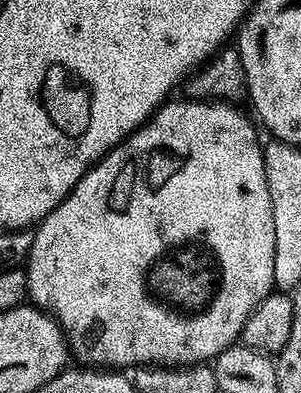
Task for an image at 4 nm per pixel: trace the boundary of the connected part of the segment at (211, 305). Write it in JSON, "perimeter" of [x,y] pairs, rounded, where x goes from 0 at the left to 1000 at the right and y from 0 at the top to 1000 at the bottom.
{"perimeter":[[[605,249],[608,254],[558,252],[528,267],[528,277],[508,288],[498,305],[485,316],[449,328],[419,356],[405,356],[379,382],[355,389],[342,405],[302,420],[299,433],[262,455],[256,473],[236,491],[206,509],[196,522],[169,537],[156,552],[133,560],[113,583],[116,603],[110,606],[110,626],[103,644],[93,646],[83,664],[83,690],[90,697],[90,751],[100,771],[150,786],[166,802],[196,814],[209,832],[223,860],[233,893],[266,906],[266,919],[286,921],[302,931],[339,931],[355,941],[422,941],[432,926],[445,931],[472,931],[478,926],[522,926],[542,931],[618,931],[625,926],[671,926],[678,921],[711,919],[714,908],[731,906],[761,878],[784,873],[804,858],[814,819],[841,799],[850,779],[874,766],[877,758],[897,753],[914,733],[914,567],[907,565],[907,524],[894,504],[894,473],[880,453],[880,402],[874,399],[877,369],[860,366],[860,346],[847,338],[850,318],[841,313],[837,298],[804,285],[801,277],[781,275],[777,262],[744,260],[738,254],[638,254],[631,249]]]}

